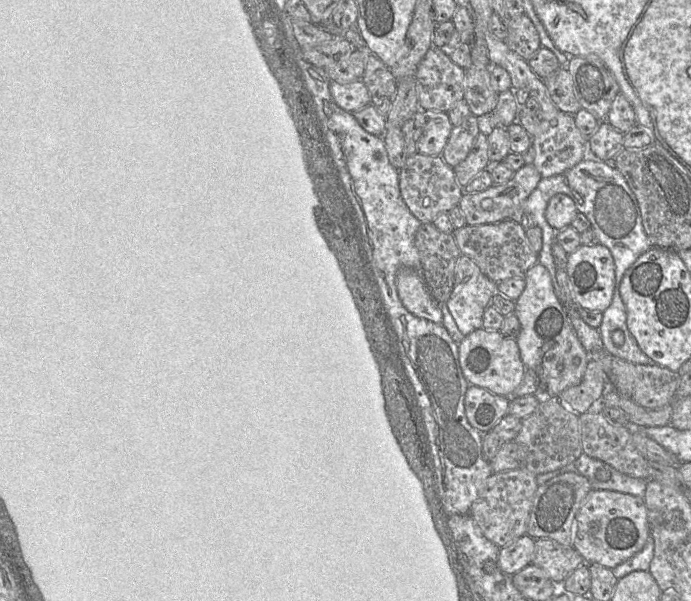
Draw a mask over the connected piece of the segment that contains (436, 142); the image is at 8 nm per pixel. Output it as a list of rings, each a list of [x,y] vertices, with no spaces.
[[[420,110],[414,116],[414,138],[418,152],[441,156],[452,128],[446,112]]]

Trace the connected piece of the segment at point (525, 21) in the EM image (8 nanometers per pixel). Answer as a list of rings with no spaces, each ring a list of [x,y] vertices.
[[[523,15],[510,18],[506,22],[506,43],[511,50],[528,61],[540,49],[540,37],[531,19]]]

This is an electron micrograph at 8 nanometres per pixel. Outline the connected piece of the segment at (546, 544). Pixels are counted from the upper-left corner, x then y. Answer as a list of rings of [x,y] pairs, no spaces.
[[[535,539],[532,564],[544,570],[552,581],[564,581],[583,563],[573,546],[563,546],[550,539]]]

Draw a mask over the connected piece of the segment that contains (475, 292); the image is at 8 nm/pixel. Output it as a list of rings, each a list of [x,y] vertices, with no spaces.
[[[469,257],[459,258],[454,288],[446,305],[463,335],[483,327],[483,314],[498,292],[497,284]]]

